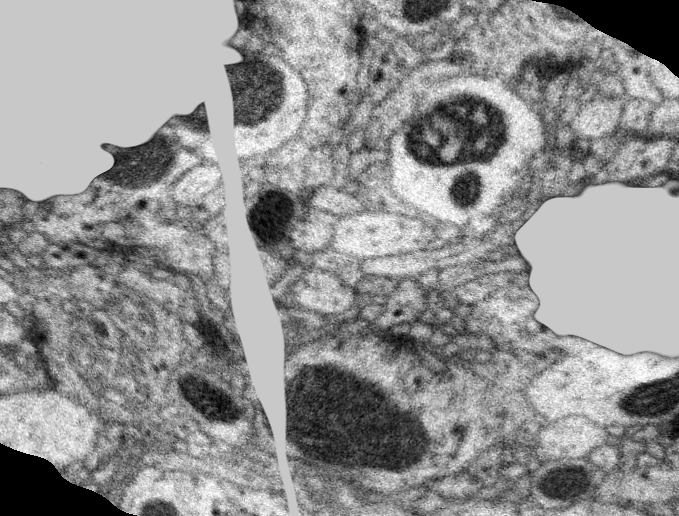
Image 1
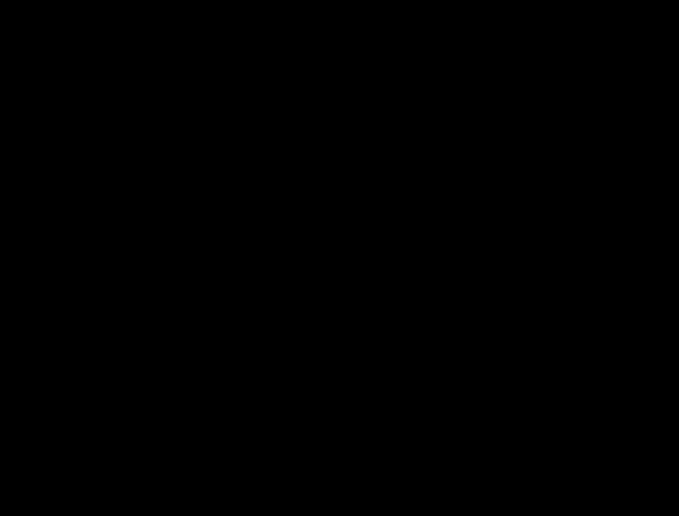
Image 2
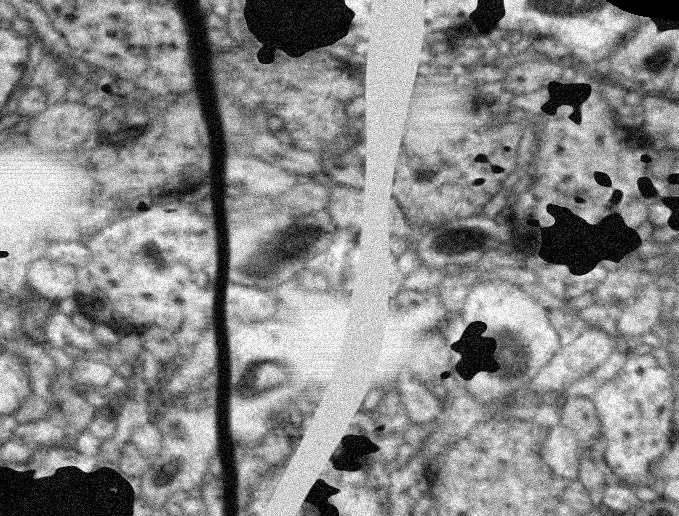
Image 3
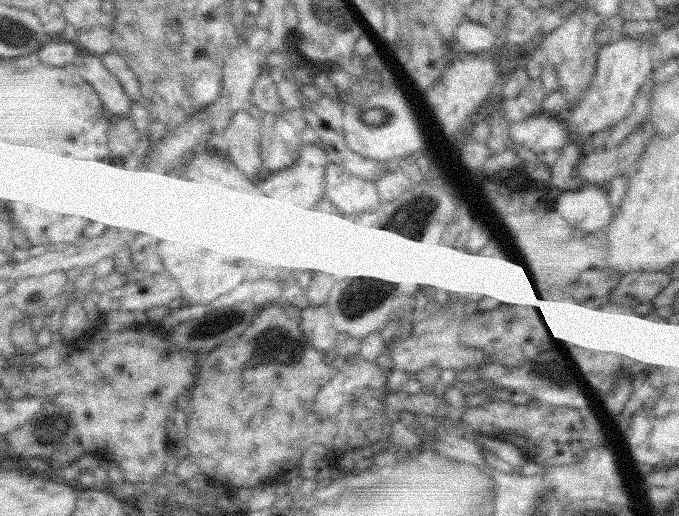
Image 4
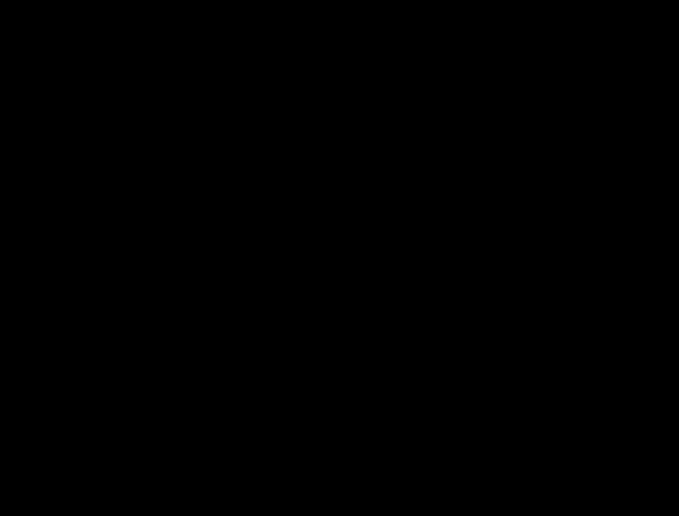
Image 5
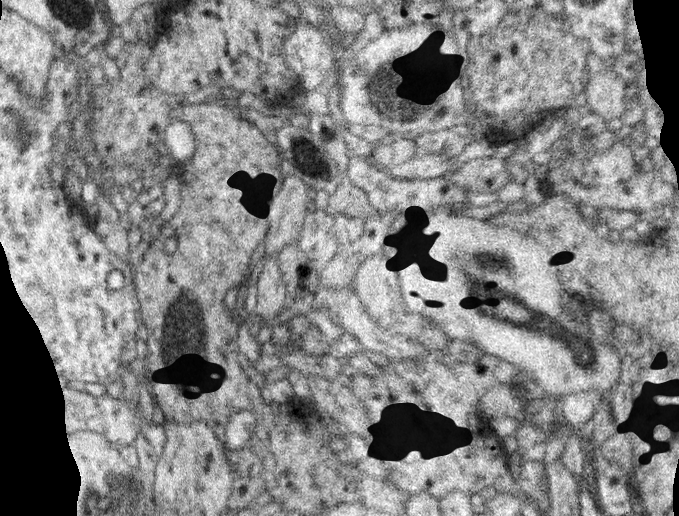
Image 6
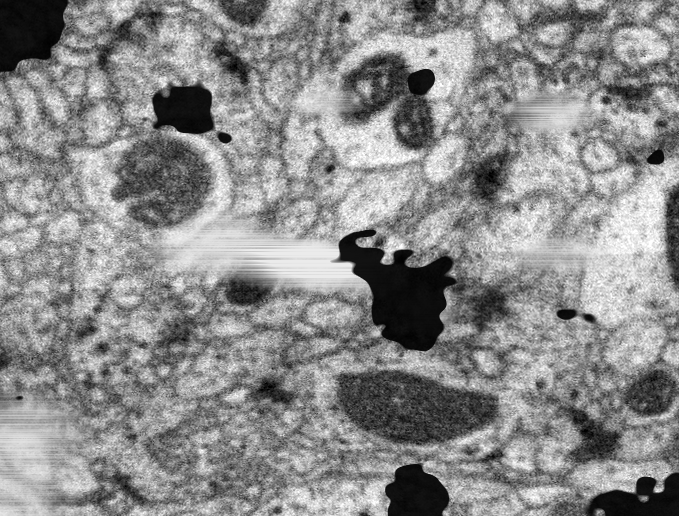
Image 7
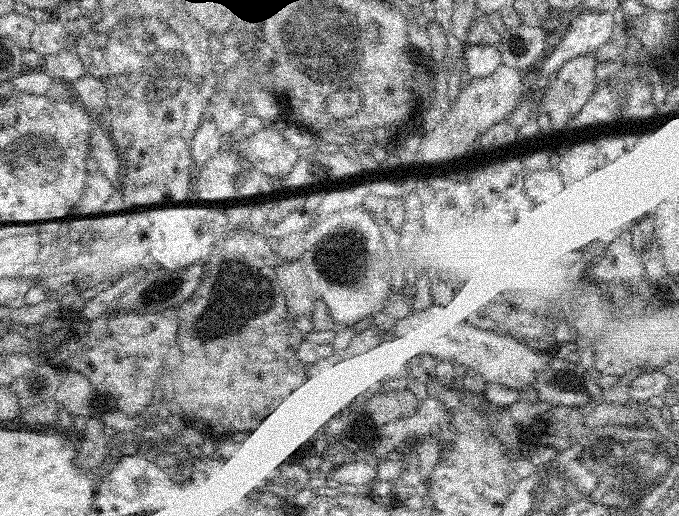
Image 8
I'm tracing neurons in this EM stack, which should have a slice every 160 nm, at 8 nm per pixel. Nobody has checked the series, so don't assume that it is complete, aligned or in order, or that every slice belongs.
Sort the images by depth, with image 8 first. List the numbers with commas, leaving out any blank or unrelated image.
8, 4, 3, 6, 7, 1

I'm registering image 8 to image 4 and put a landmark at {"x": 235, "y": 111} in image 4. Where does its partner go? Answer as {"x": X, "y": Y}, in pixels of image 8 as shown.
{"x": 199, "y": 140}

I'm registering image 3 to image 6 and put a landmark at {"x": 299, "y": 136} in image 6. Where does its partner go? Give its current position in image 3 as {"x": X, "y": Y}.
{"x": 466, "y": 243}

